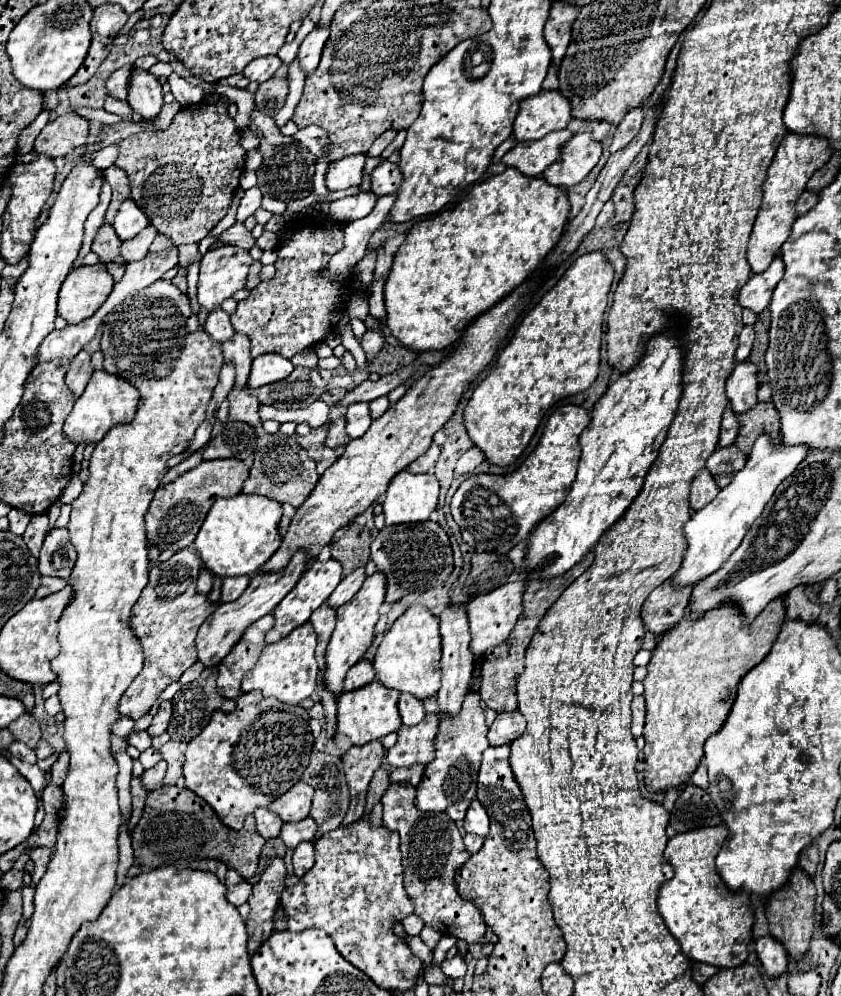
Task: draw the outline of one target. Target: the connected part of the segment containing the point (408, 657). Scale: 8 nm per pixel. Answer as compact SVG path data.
M423 605L409 607L385 633L377 653L373 667L377 671L377 681L385 687L411 693L417 699L427 699L435 695L441 687L441 635L439 635L439 619Z

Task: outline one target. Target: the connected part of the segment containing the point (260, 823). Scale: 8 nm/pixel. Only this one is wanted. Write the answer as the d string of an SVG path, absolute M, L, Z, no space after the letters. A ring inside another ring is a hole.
M257 809L255 819L257 819L257 831L261 833L261 837L265 839L279 837L283 821L277 815L273 815L269 809Z

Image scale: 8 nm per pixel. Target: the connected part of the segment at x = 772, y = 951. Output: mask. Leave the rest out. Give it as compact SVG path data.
M765 935L757 939L757 955L765 967L765 973L769 977L777 977L787 971L787 951L783 943L777 943L775 937Z

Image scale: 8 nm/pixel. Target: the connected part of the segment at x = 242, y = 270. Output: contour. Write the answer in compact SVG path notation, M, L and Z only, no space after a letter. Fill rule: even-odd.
M225 245L225 247L219 247L219 249L207 251L203 261L201 261L201 269L199 269L199 291L197 291L199 305L205 307L207 311L213 311L225 299L233 297L235 291L243 289L245 283L247 283L251 263L253 263L253 259L251 259L249 251L245 251L241 247Z

